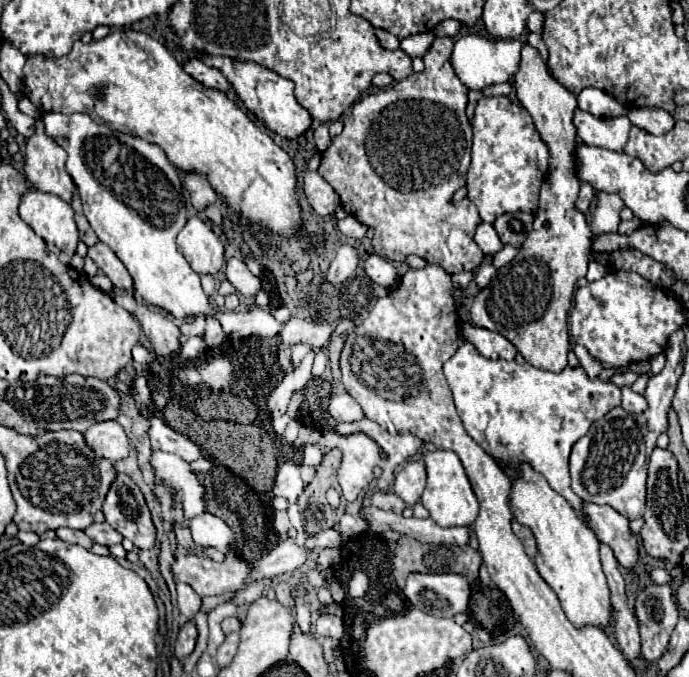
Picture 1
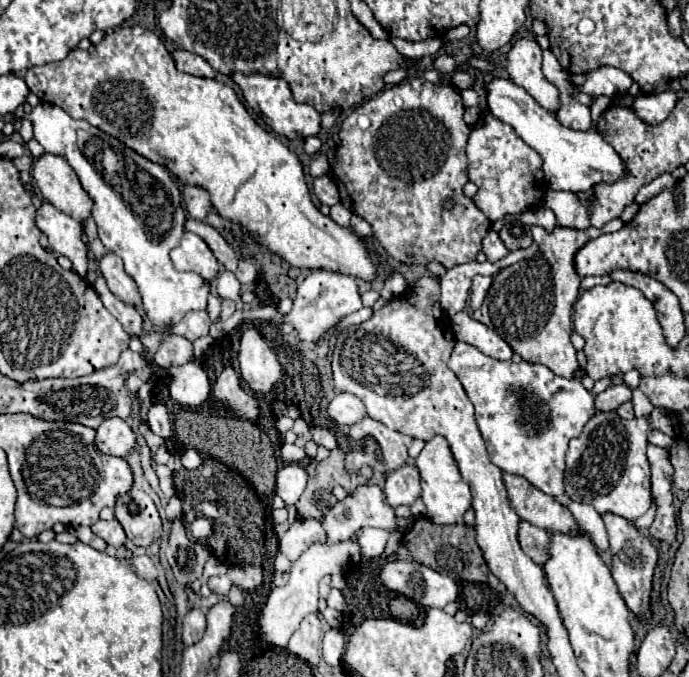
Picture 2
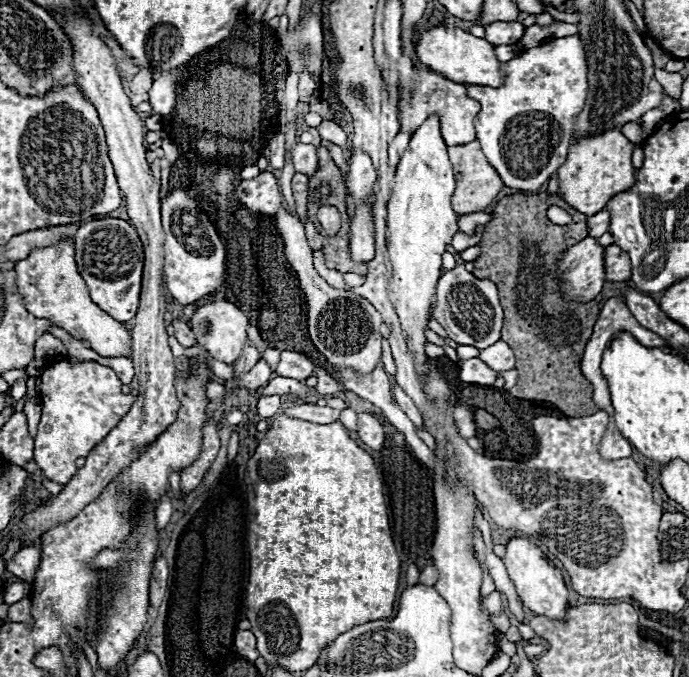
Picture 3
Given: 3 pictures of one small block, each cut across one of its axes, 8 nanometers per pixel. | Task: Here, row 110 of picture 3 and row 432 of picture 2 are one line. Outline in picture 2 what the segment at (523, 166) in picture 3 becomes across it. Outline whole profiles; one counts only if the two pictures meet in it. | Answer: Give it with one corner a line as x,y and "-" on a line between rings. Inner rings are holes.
458,340
448,368
458,376
474,404
474,418
486,442
490,462
500,470
524,476
542,492
566,504
582,530
592,534
598,550
608,552
608,534
602,516
586,504
576,504
564,496
564,456
570,438
576,438
594,416
594,394
578,378
562,378
544,364
502,362
482,354
476,346

